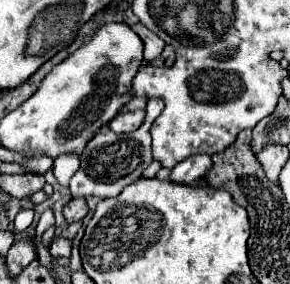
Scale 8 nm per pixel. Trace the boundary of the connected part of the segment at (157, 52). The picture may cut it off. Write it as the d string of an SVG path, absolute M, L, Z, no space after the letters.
M142 23L132 25L132 29L134 29L134 31L140 35L140 39L144 41L144 59L146 59L146 61L158 59L158 57L162 55L162 51L164 51L166 43L164 43L156 33L152 33L150 29L146 29Z

